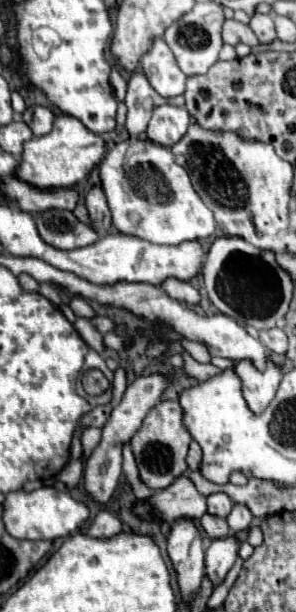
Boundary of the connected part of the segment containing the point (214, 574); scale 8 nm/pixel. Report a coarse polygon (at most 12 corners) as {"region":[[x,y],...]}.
{"region":[[235,537],[211,541],[205,571],[213,587],[237,559]]}

